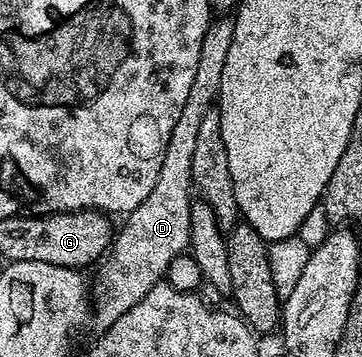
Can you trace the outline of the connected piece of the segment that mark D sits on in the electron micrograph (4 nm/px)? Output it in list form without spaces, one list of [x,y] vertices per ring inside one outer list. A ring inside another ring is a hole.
[[[218,17],[211,22],[204,33],[204,41],[200,45],[200,65],[196,65],[196,77],[192,80],[192,89],[188,89],[188,101],[184,101],[184,109],[180,109],[180,117],[173,126],[172,135],[165,150],[164,162],[160,167],[160,174],[156,185],[148,193],[136,210],[127,214],[126,223],[120,227],[111,242],[108,256],[101,262],[95,283],[90,289],[90,326],[95,334],[107,331],[128,311],[165,278],[168,265],[180,254],[183,254],[190,244],[191,233],[191,205],[193,203],[190,191],[194,186],[191,181],[192,156],[196,149],[197,130],[200,121],[204,121],[204,113],[208,113],[215,106],[220,89],[220,76],[224,74],[224,57],[228,57],[228,48],[232,45],[234,20],[230,17]]]

